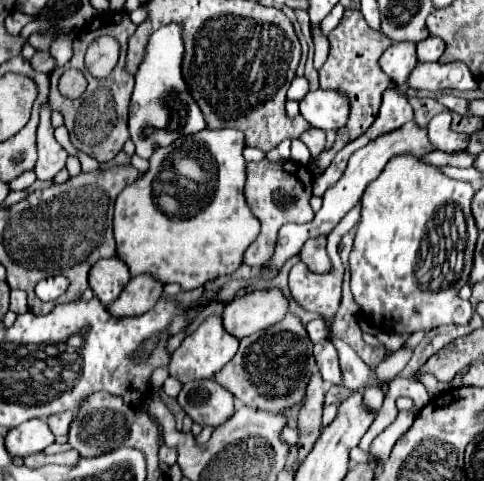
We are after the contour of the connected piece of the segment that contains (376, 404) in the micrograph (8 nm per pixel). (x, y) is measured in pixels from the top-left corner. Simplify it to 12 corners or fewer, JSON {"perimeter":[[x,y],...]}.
{"perimeter":[[380,388],[362,392],[364,406],[372,412],[380,410],[384,394]]}

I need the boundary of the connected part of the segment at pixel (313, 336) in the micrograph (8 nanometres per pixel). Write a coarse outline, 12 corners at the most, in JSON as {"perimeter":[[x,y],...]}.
{"perimeter":[[315,319],[306,324],[311,342],[329,340],[324,320]]}

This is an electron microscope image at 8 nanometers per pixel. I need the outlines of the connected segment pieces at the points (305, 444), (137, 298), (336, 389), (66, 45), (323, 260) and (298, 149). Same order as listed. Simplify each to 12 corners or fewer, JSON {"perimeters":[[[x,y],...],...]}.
{"perimeters":[[[312,374],[298,416],[300,462],[322,432],[324,380]],[[148,274],[128,282],[110,304],[114,316],[138,316],[154,308],[164,284]],[[332,386],[326,392],[326,404],[344,402],[352,396],[350,388]],[[60,34],[50,46],[58,66],[72,58],[76,34]],[[327,237],[308,240],[300,259],[316,274],[328,274],[332,262]],[[292,140],[292,160],[304,164],[310,160],[310,150],[304,142]]]}

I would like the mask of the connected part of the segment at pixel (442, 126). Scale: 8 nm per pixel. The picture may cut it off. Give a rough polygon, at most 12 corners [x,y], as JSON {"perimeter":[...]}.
{"perimeter":[[438,114],[428,124],[434,150],[462,150],[468,136],[450,126],[450,114]]}

